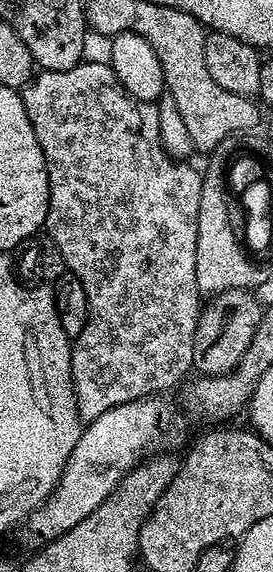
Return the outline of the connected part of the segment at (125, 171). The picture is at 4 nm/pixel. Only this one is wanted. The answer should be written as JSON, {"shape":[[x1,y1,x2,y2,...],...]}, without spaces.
{"shape":[[82,61,74,65,71,69,47,69,38,71,31,76,21,90,22,102,28,111,28,119,32,123,32,131,36,131,36,139,40,143,40,151,46,160,46,170,48,171,48,183,50,184,50,206,46,212,46,223,44,226,45,232,50,232,53,248,58,249,60,255,64,255,64,263,67,270,74,274,76,279,80,279,80,283,84,283,84,295,88,295,88,323,84,323,84,331,80,331,78,337,73,338,70,354,72,355,72,375,74,376,74,398,78,404,78,415,83,422,88,423,92,419,96,419,100,415,104,415,104,411,108,411,112,407,120,407,124,403,132,403,133,401,141,401,143,399,153,398,155,395,162,395,165,389,170,389,186,372,191,372,194,369,194,336,196,335,196,327,198,326,198,315,200,312,200,294,198,284,196,283,196,223,200,219,200,195,202,194,202,179,203,174,198,173,190,165,177,165,176,162,170,161,170,157,166,154,166,149,162,146,162,121,158,118,158,105,152,101,137,101,132,95,128,95,128,91,120,83,120,79,116,79,114,70,109,65,104,63,88,63]]}

